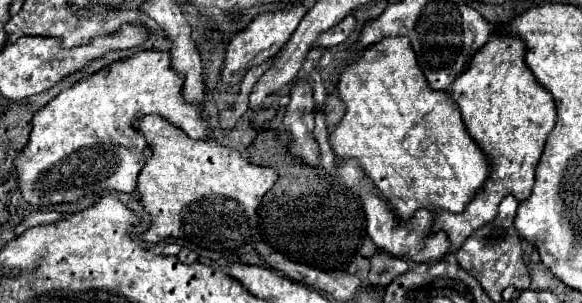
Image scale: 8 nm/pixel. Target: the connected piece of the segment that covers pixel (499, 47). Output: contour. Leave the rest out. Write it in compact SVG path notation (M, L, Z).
M501 34L491 36L489 44L485 44L471 58L465 72L453 82L451 94L453 94L455 104L459 106L459 112L461 112L461 118L463 118L463 124L465 124L469 136L479 144L479 148L485 152L485 156L489 156L491 174L485 180L485 184L479 188L479 192L475 192L471 204L467 204L467 208L463 212L459 212L459 214L435 212L435 232L447 232L447 238L449 238L447 254L455 254L471 234L475 234L481 226L489 224L497 216L497 206L503 200L503 196L511 194L519 202L527 200L527 196L531 194L533 182L535 182L535 168L539 164L547 134L553 130L555 118L557 118L553 98L535 80L533 72L525 64L525 44L519 38L503 38Z

